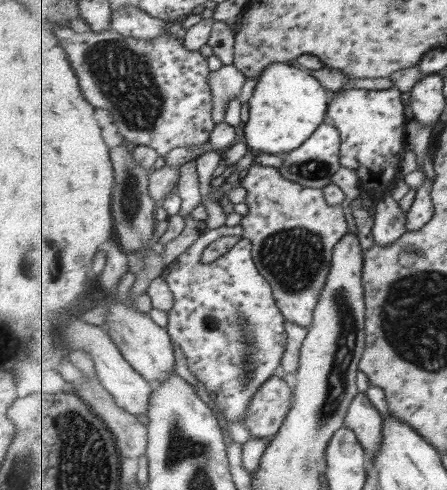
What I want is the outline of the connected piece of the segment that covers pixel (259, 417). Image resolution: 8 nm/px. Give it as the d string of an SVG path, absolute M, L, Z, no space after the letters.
M279 376L272 377L251 400L250 410L243 421L245 426L257 439L277 434L292 409L291 399L294 398L293 387Z

